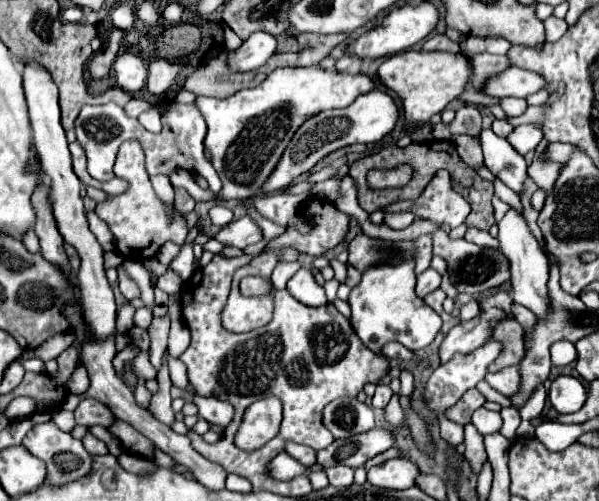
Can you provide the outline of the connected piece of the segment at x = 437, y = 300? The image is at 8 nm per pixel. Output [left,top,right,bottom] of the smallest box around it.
[423,289,445,315]

